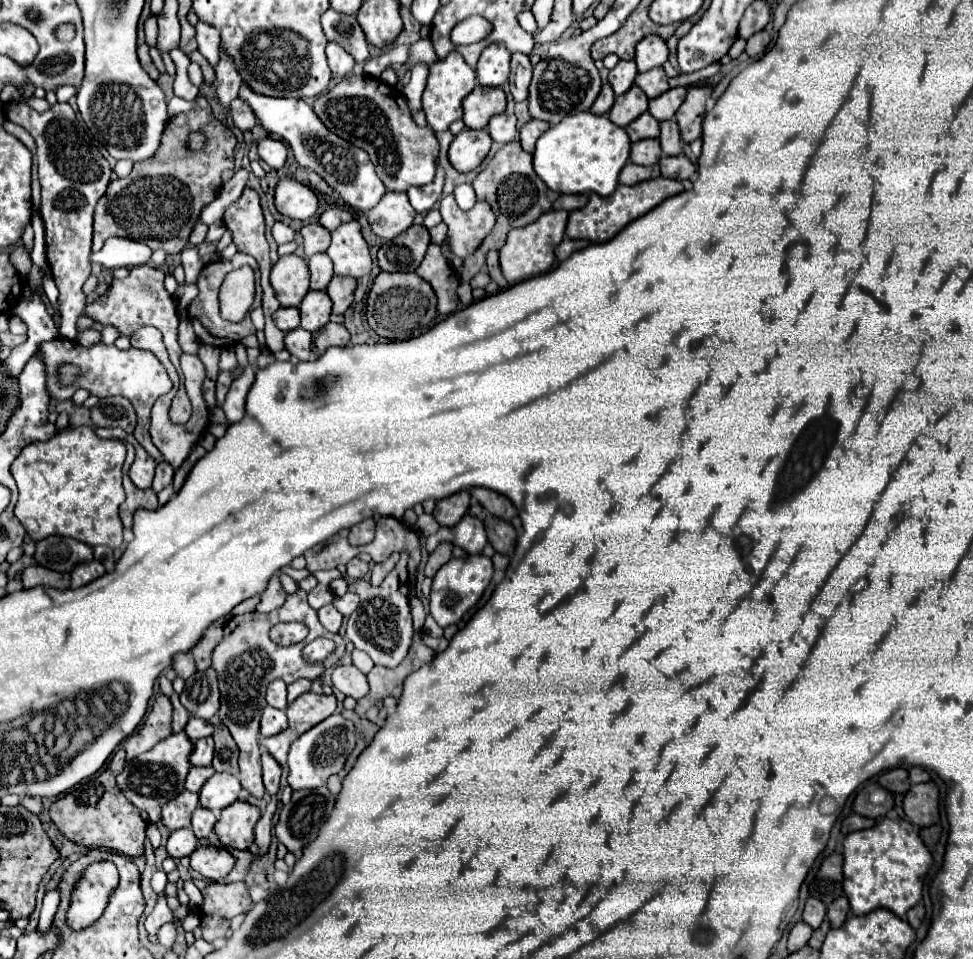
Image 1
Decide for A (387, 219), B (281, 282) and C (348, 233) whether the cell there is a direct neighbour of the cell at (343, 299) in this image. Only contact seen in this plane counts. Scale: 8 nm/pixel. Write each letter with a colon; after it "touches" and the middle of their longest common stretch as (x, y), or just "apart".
A: apart
B: apart
C: touches (346, 275)

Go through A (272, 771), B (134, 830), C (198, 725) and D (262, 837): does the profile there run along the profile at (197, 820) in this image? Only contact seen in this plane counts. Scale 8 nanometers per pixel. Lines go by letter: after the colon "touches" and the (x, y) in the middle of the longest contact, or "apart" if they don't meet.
A: apart
B: apart
C: apart
D: apart

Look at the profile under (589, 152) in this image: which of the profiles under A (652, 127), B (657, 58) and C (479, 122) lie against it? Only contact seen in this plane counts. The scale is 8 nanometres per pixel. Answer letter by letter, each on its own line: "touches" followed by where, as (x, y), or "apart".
A: touches (628, 135)
B: apart
C: apart

